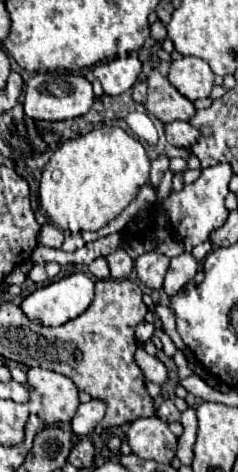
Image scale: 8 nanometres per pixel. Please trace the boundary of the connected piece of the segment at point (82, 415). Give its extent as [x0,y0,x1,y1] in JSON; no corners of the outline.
[72,399,106,437]

